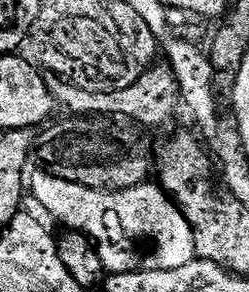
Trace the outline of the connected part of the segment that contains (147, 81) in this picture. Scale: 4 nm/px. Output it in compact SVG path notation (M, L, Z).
M165 66L142 71L136 82L122 92L88 92L82 88L76 88L73 84L70 88L61 88L61 84L57 84L59 79L60 76L53 80L53 95L56 103L60 107L62 104L69 111L66 113L74 117L93 113L106 118L124 118L137 126L146 124L149 128L161 128L176 114L177 108L179 109L177 83L173 81L172 72Z

